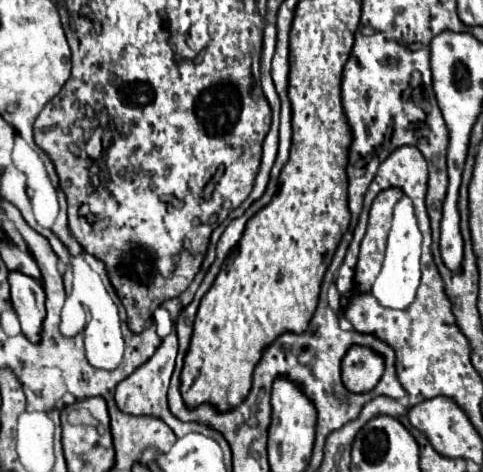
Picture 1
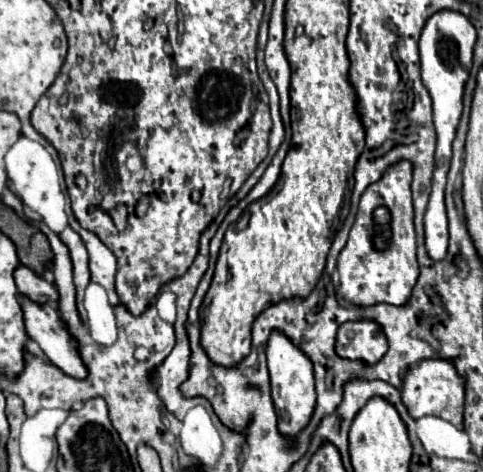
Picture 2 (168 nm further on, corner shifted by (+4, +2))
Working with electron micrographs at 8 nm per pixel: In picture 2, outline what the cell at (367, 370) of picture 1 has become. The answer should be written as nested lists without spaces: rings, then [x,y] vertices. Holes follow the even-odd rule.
[[[374,321],[344,323],[338,329],[336,353],[344,359],[374,365],[384,357],[386,351],[388,351],[386,337]]]

